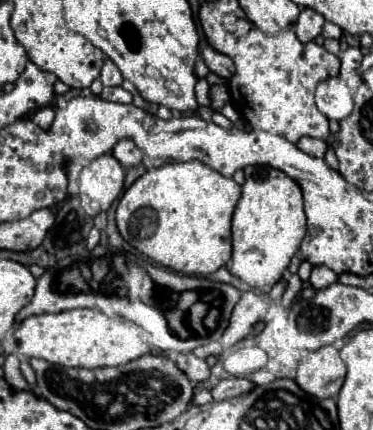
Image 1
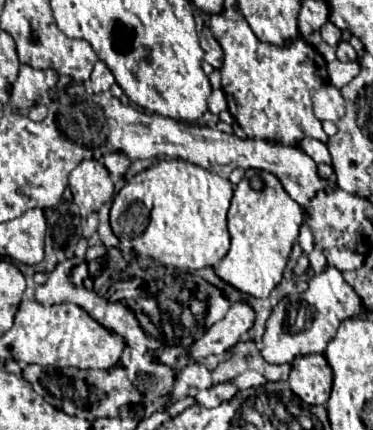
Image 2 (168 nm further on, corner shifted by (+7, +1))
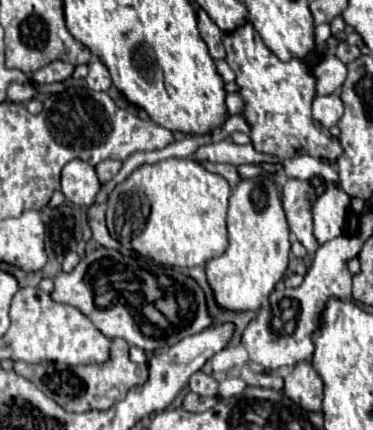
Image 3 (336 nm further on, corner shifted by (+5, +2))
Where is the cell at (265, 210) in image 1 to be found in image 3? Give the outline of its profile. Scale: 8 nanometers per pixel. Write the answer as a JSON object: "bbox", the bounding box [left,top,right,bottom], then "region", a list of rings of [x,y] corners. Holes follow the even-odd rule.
{"bbox":[206,176,288,312],"region":[[[268,176],[242,180],[230,196],[228,248],[222,256],[206,264],[206,278],[216,304],[230,312],[258,310],[262,300],[274,290],[274,284],[284,278],[288,256],[288,222],[274,180]]]}

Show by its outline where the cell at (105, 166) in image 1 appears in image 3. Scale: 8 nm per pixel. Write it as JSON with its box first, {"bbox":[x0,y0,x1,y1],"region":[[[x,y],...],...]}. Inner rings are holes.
{"bbox":[60,160,100,208],"region":[[[84,160],[68,162],[60,172],[60,190],[76,206],[88,208],[100,190],[96,170]]]}

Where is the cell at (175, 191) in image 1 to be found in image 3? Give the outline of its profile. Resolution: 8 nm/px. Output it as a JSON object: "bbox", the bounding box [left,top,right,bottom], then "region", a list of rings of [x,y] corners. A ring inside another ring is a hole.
{"bbox":[106,158,230,268],"region":[[[168,158],[156,164],[142,164],[124,182],[116,184],[116,188],[108,196],[106,224],[114,240],[118,240],[128,250],[152,258],[156,264],[174,268],[188,268],[200,264],[204,266],[208,260],[222,256],[228,246],[226,236],[228,198],[230,186],[222,176],[208,172],[202,164],[190,158]]]}

